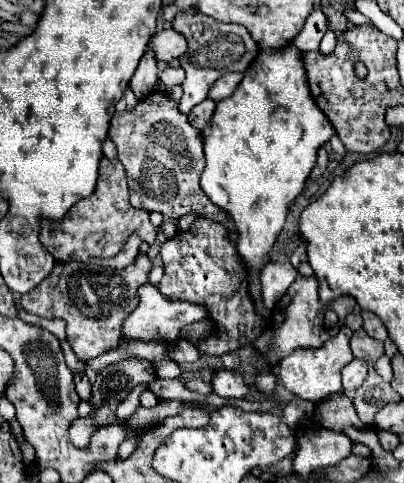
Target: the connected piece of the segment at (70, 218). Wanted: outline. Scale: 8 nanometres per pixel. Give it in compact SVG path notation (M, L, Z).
M106 156L100 160L98 182L92 196L78 200L68 214L60 222L52 222L42 218L40 220L40 242L48 252L54 256L56 262L90 262L92 258L114 260L118 256L126 256L126 266L138 256L138 246L142 242L152 244L156 240L158 228L152 226L148 212L132 208L128 204L128 184L126 172L120 162L112 162Z

